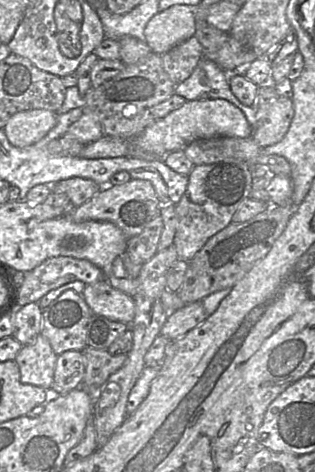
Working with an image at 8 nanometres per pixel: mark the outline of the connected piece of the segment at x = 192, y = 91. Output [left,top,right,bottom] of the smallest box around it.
[174,55,256,127]

